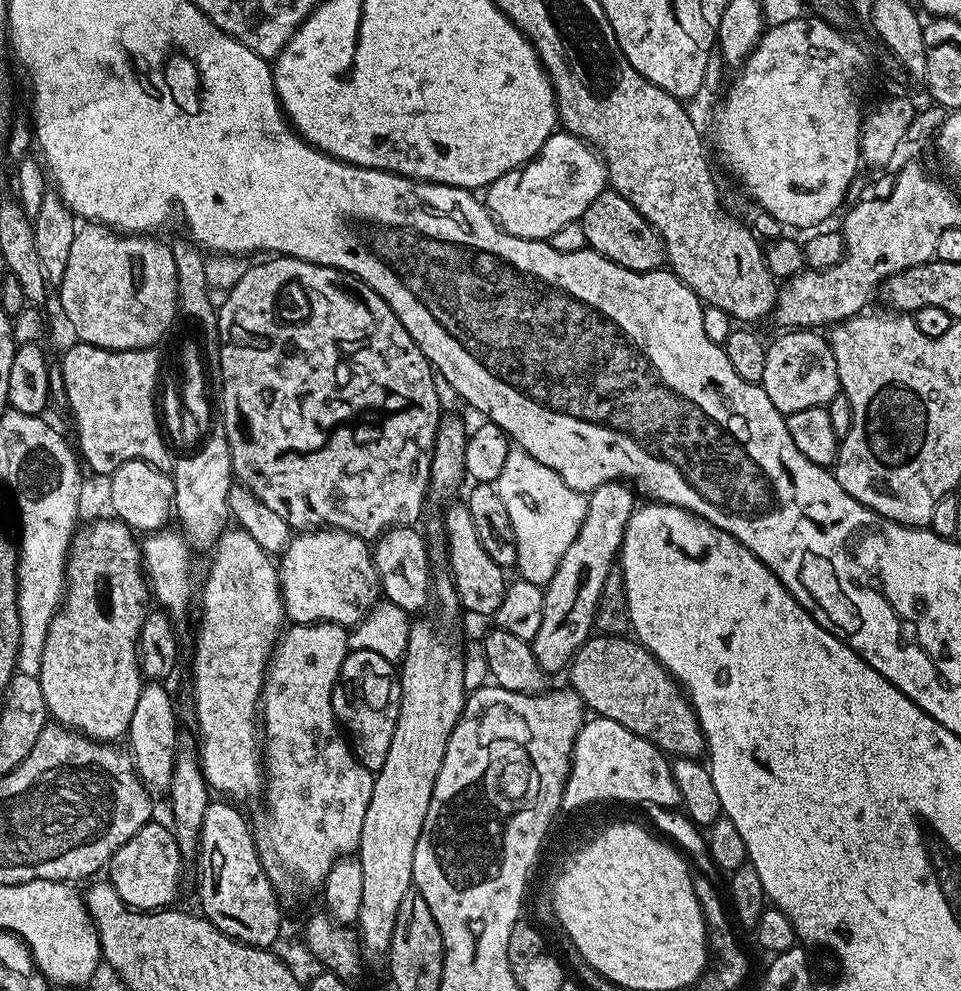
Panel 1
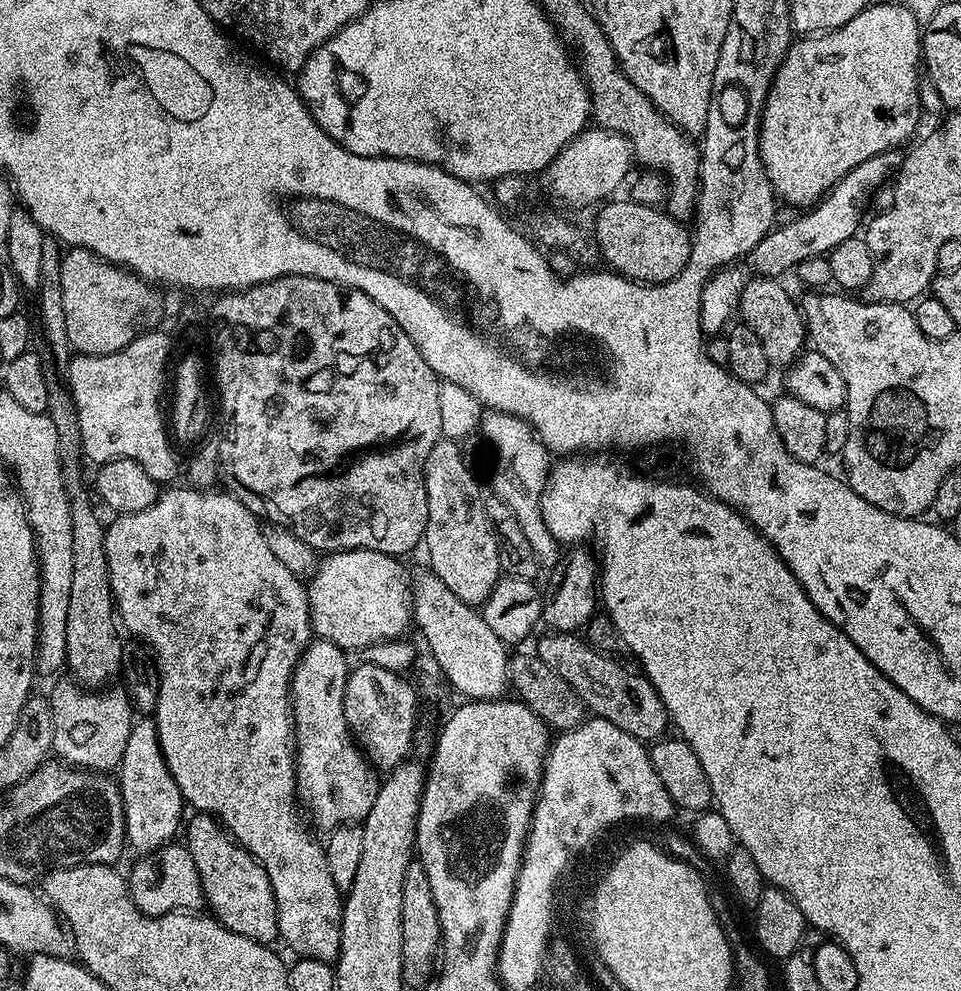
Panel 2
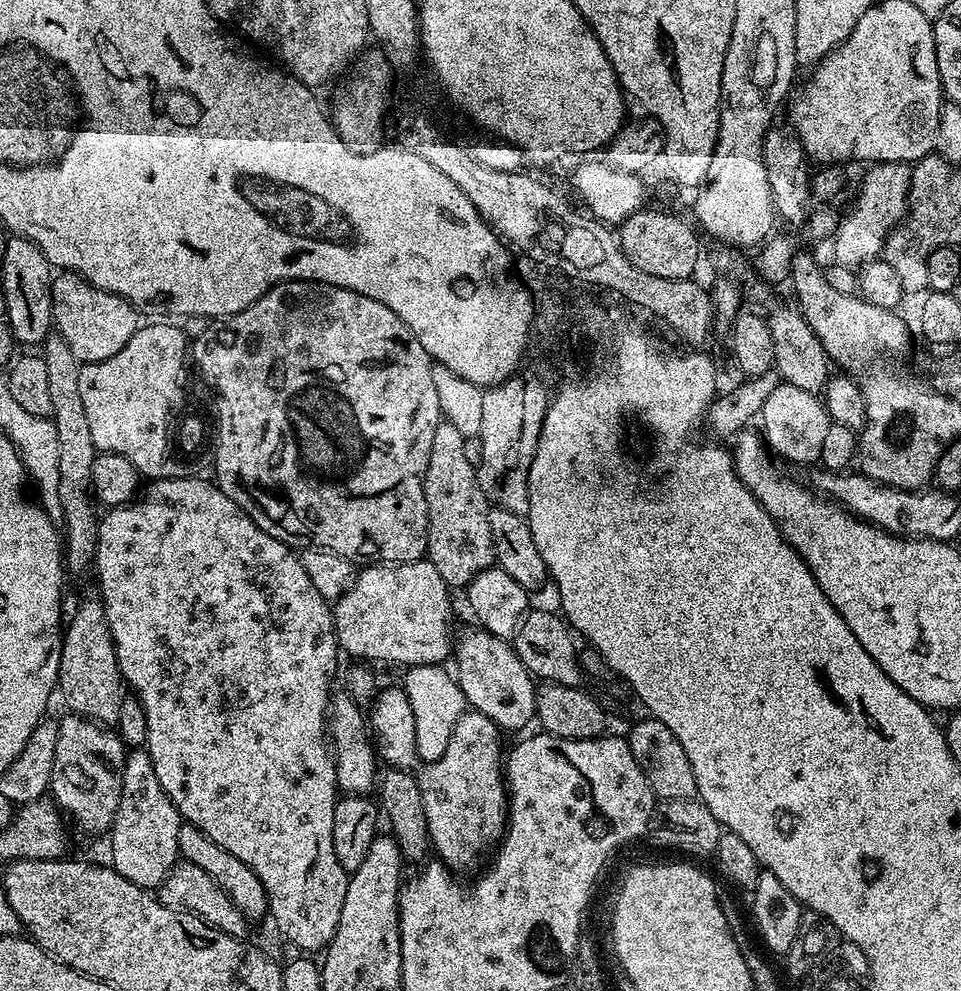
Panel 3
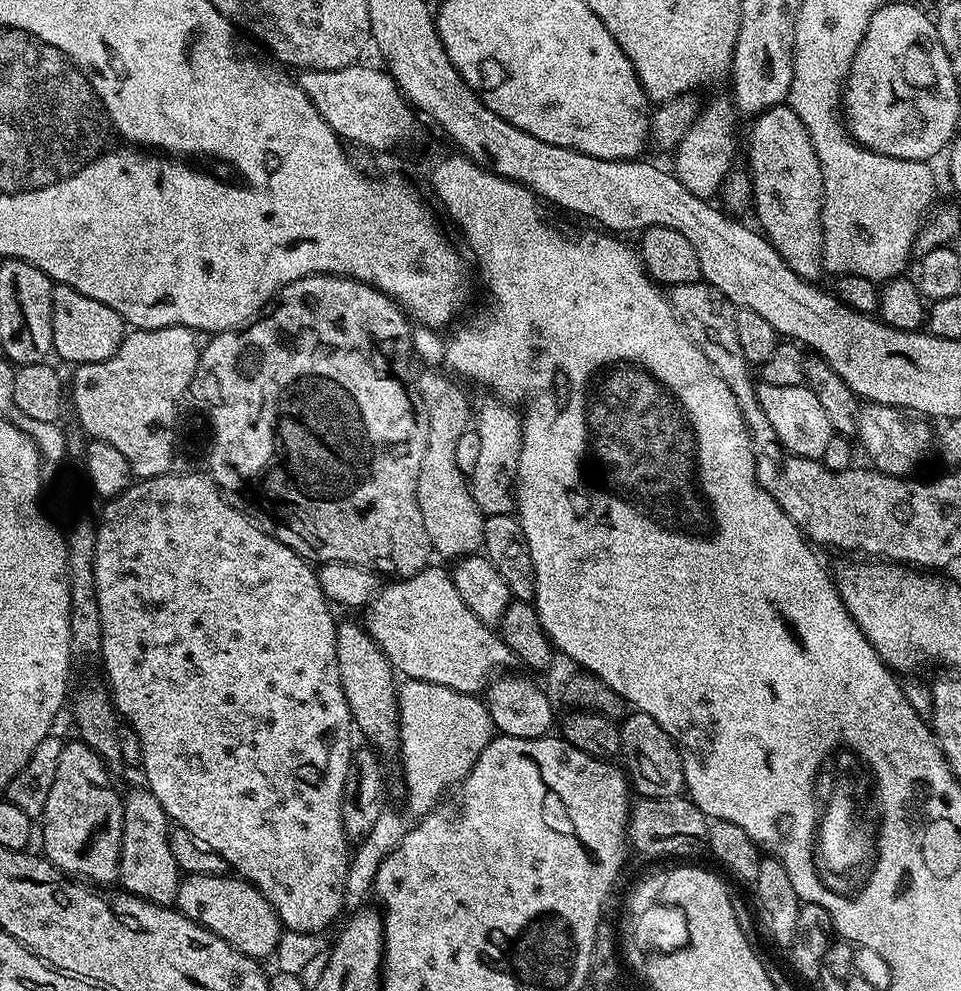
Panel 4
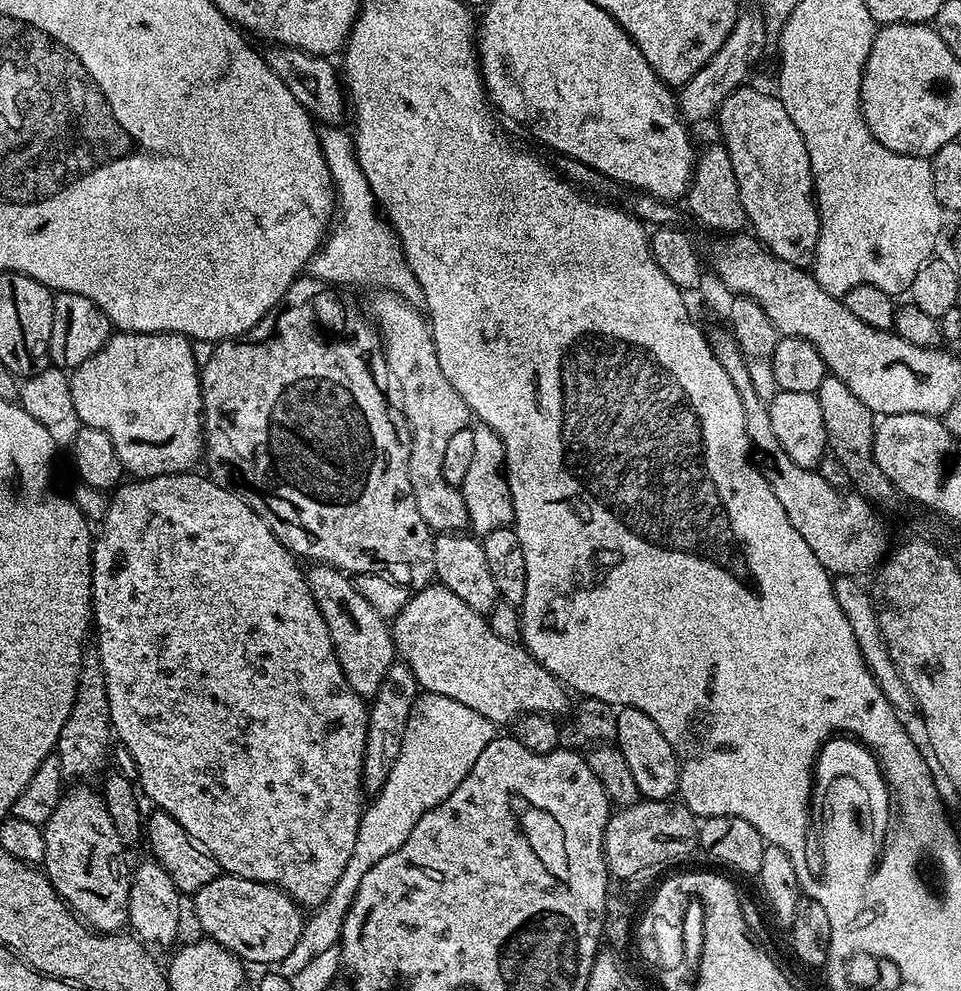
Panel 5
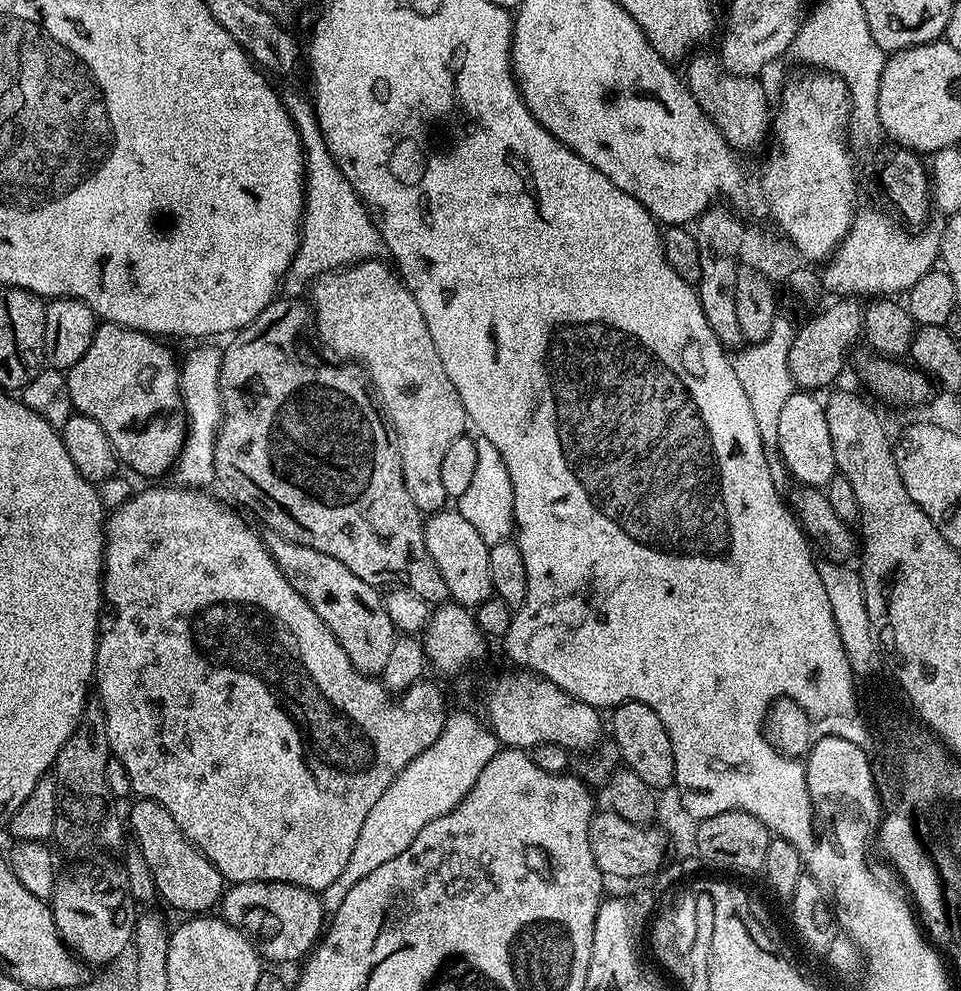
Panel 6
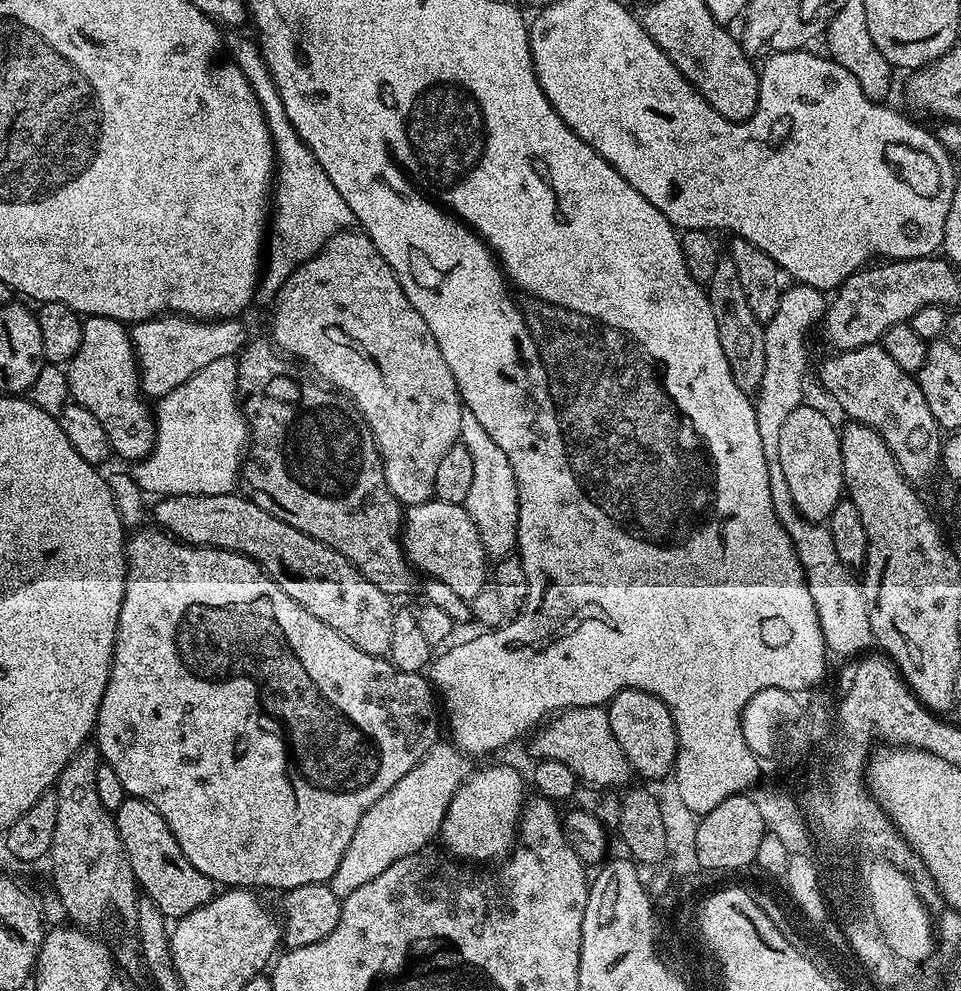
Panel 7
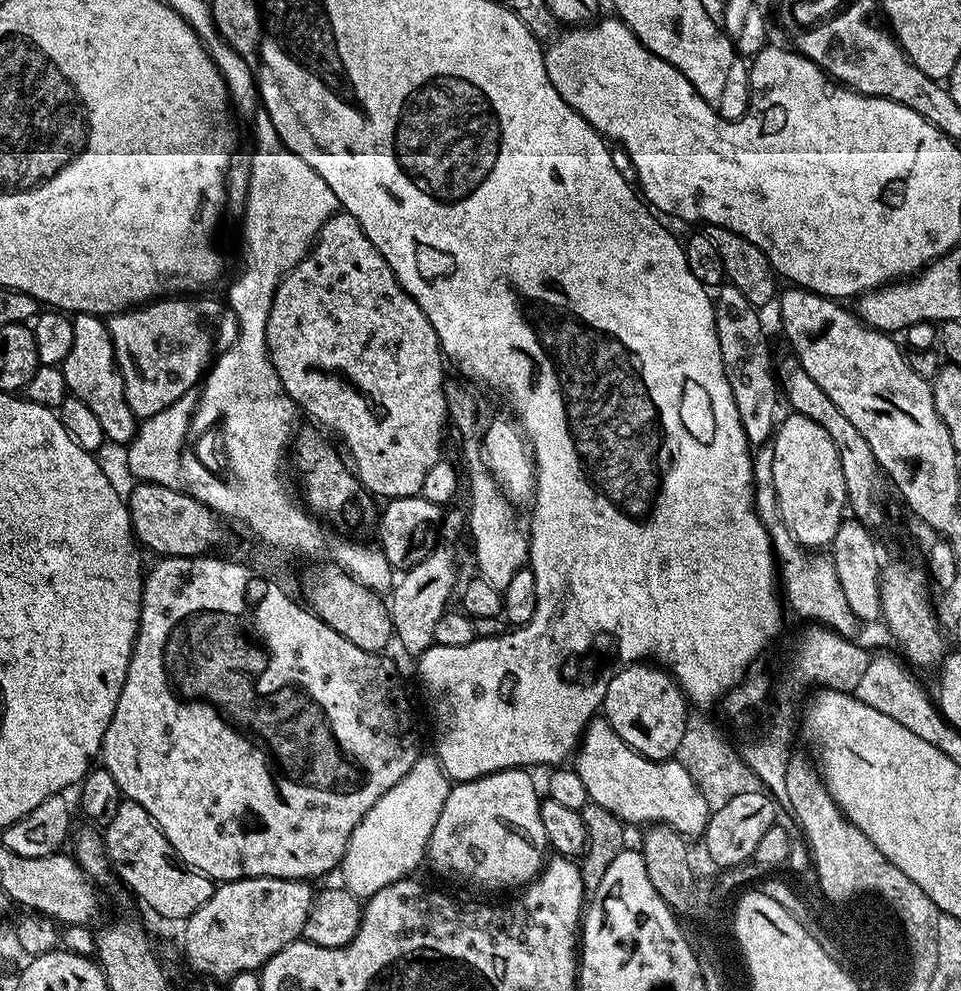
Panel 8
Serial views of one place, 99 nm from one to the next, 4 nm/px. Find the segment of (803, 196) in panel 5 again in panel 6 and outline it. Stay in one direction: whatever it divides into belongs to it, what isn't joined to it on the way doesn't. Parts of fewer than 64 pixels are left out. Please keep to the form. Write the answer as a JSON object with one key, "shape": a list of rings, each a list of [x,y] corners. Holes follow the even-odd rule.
{"shape":[[[703,52],[696,54],[701,56],[693,55],[687,61],[686,83],[698,106],[706,109],[713,124],[732,148],[743,150],[755,144],[763,145],[770,132],[770,104],[768,108],[768,96],[759,84],[760,80],[756,76],[729,75],[722,70],[721,61],[713,53],[712,57],[710,53]]]}

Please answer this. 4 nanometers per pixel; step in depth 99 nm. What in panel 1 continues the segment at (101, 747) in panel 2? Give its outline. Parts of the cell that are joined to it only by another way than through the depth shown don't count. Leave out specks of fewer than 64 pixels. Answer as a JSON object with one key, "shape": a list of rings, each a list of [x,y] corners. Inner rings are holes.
{"shape":[[[115,518],[108,520],[96,520],[89,528],[77,527],[75,536],[72,537],[72,546],[68,553],[68,587],[64,594],[64,603],[60,611],[52,620],[50,634],[46,634],[46,647],[42,650],[42,670],[40,671],[40,685],[42,686],[42,698],[46,698],[48,715],[57,724],[72,729],[74,732],[81,732],[91,740],[101,742],[116,742],[127,737],[130,718],[134,718],[134,706],[138,702],[138,694],[142,687],[142,673],[140,669],[140,657],[137,644],[140,638],[140,631],[150,611],[150,585],[144,570],[144,554],[141,541],[137,533],[129,528],[127,524]]]}

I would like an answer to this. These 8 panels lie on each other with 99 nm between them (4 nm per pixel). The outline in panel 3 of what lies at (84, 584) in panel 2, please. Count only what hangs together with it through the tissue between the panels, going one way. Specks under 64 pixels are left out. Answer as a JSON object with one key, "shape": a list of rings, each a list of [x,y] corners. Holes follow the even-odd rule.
{"shape":[[[99,599],[84,600],[76,608],[72,621],[63,629],[64,645],[58,670],[58,692],[64,695],[69,713],[95,720],[97,724],[114,726],[118,722],[118,710],[126,695],[124,676],[118,666],[118,654],[114,638],[110,634],[110,622]]]}

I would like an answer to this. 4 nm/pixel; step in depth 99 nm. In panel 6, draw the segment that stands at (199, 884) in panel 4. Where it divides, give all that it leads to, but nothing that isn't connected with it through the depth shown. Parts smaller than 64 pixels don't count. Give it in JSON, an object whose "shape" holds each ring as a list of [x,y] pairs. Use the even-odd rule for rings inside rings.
{"shape":[[[242,880],[233,883],[220,897],[218,912],[223,920],[243,932],[256,945],[257,952],[265,961],[273,960],[276,964],[284,964],[287,960],[303,961],[315,949],[326,928],[323,899],[309,888],[281,880]]]}

